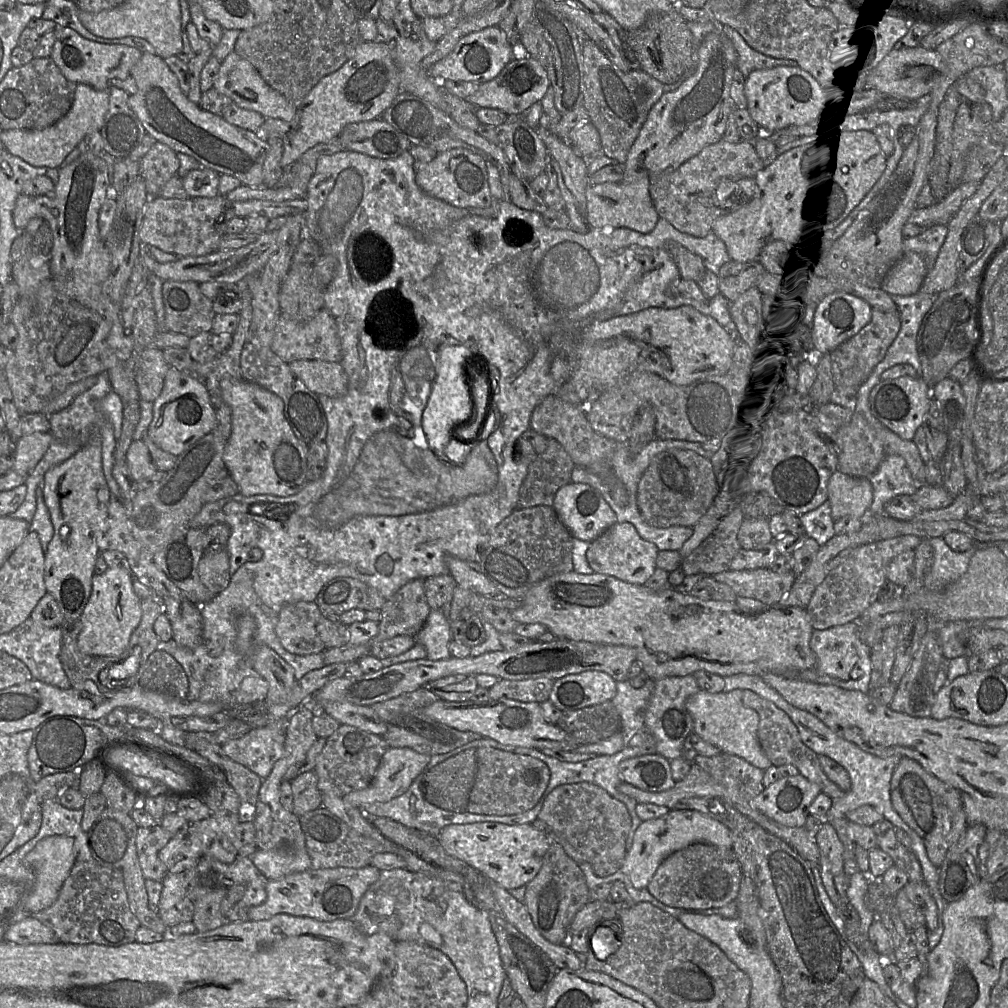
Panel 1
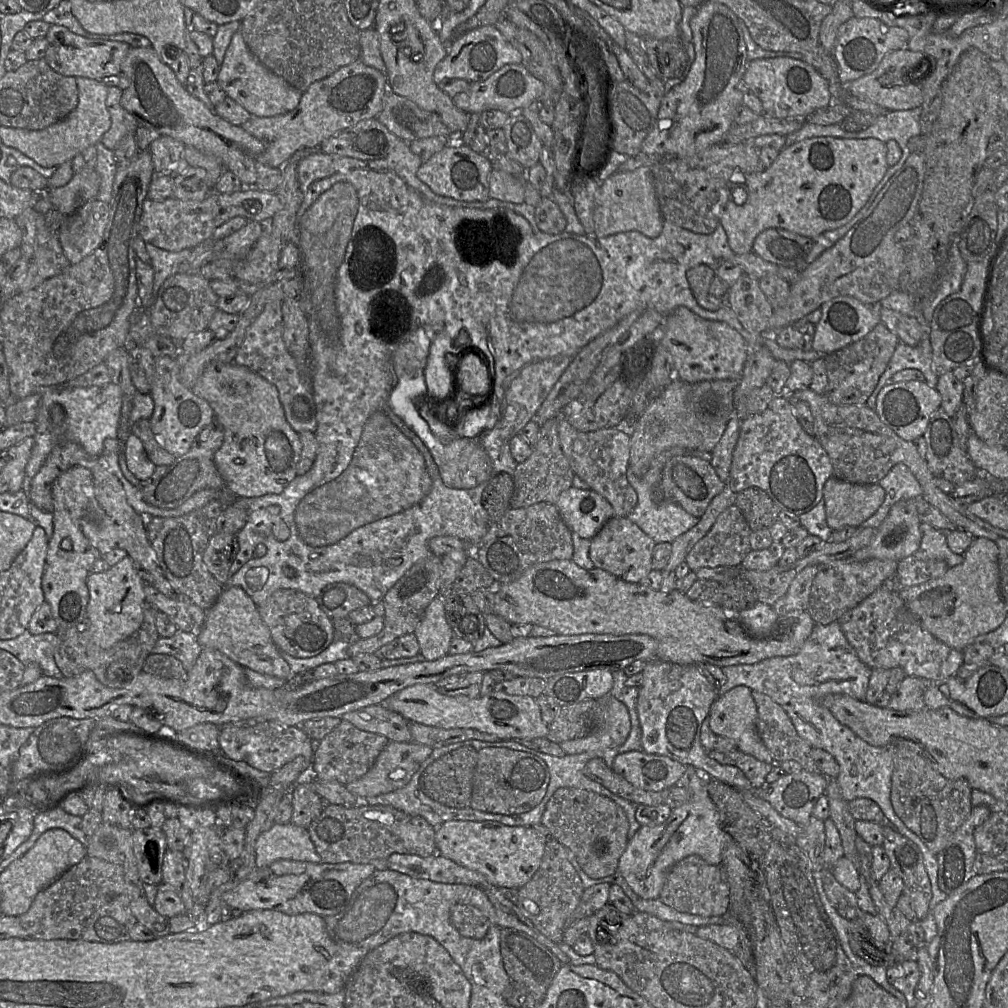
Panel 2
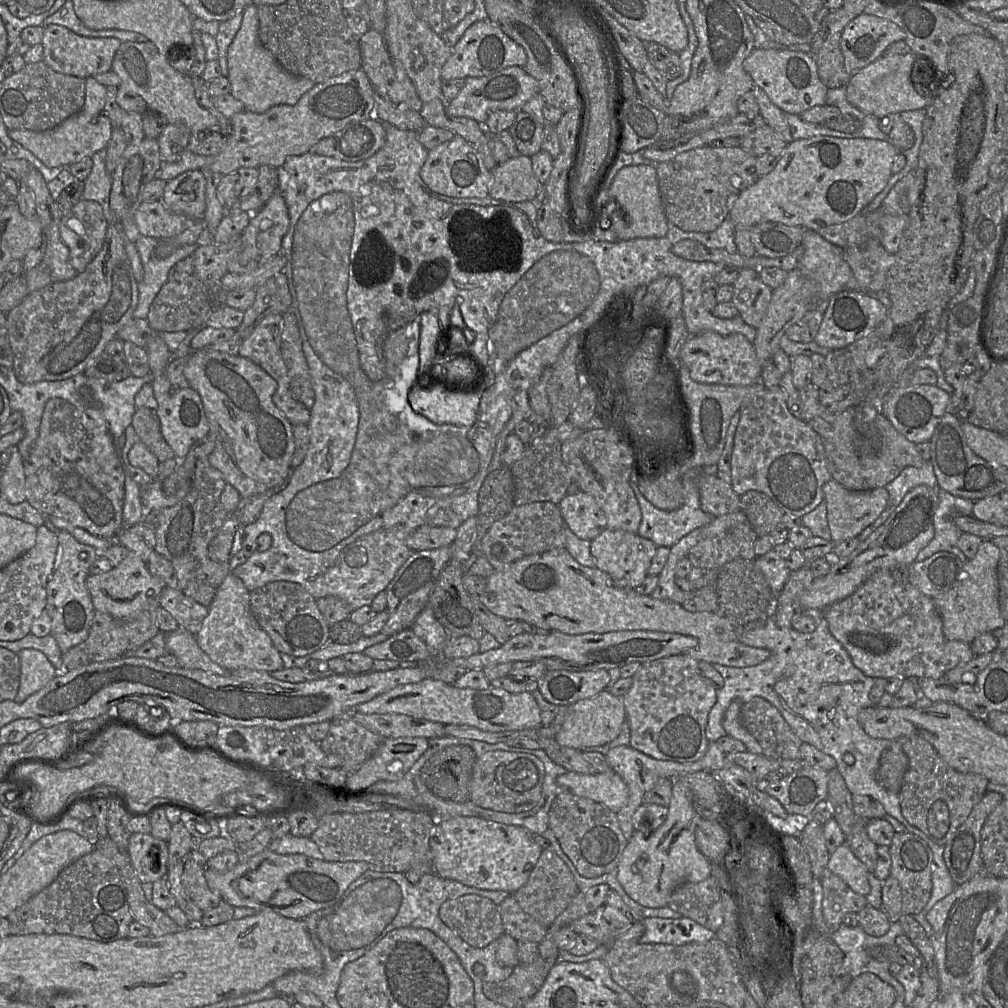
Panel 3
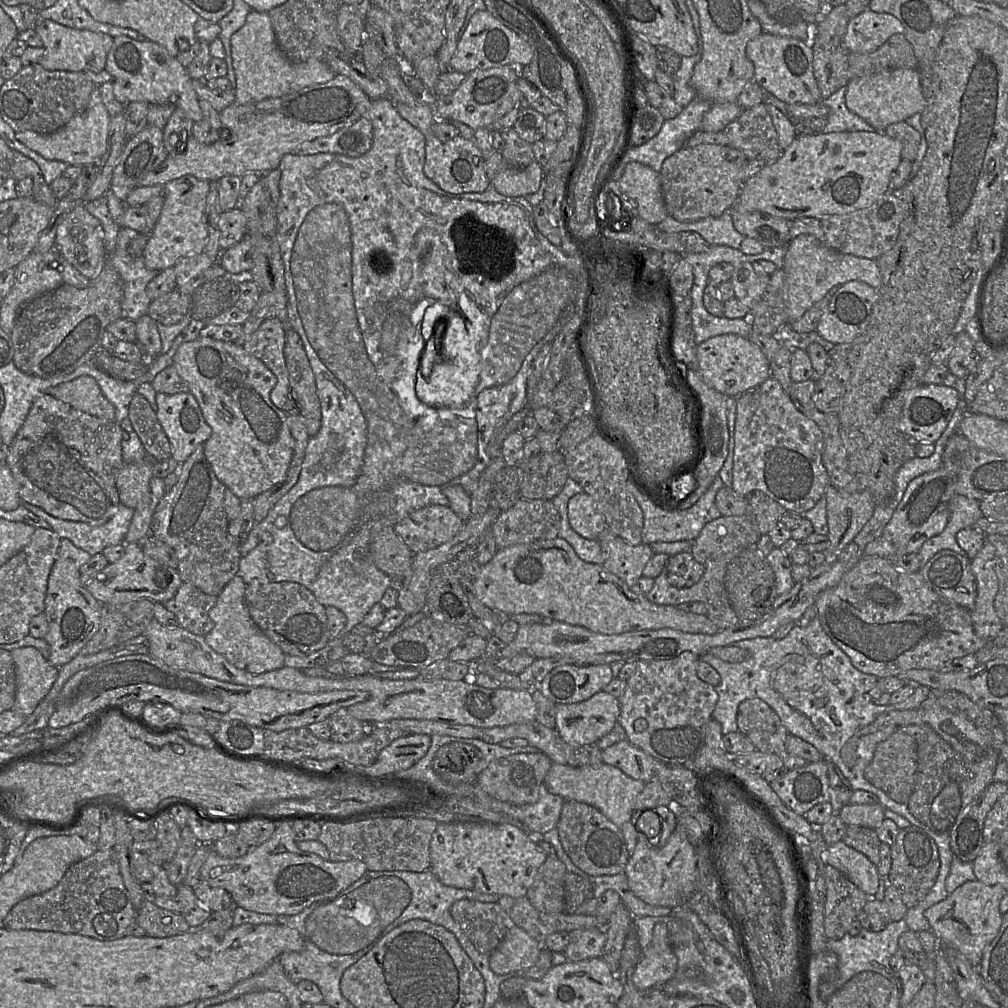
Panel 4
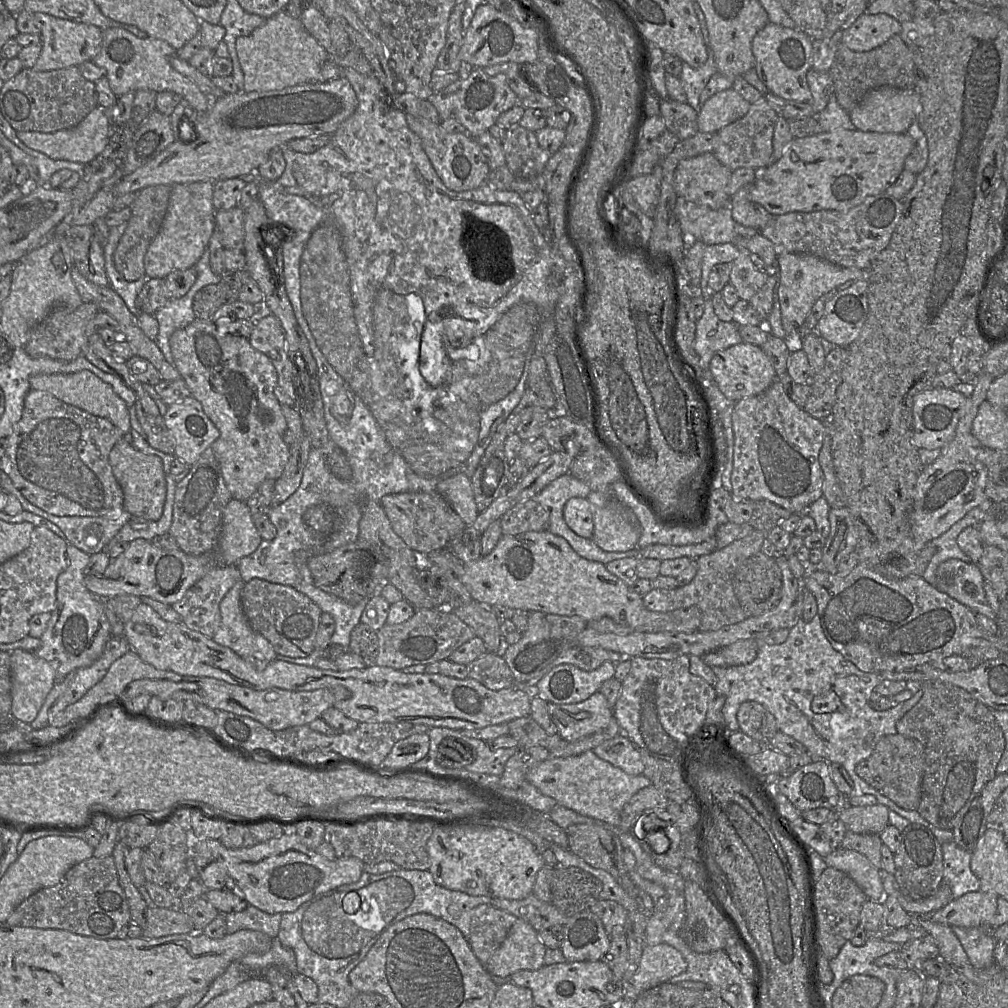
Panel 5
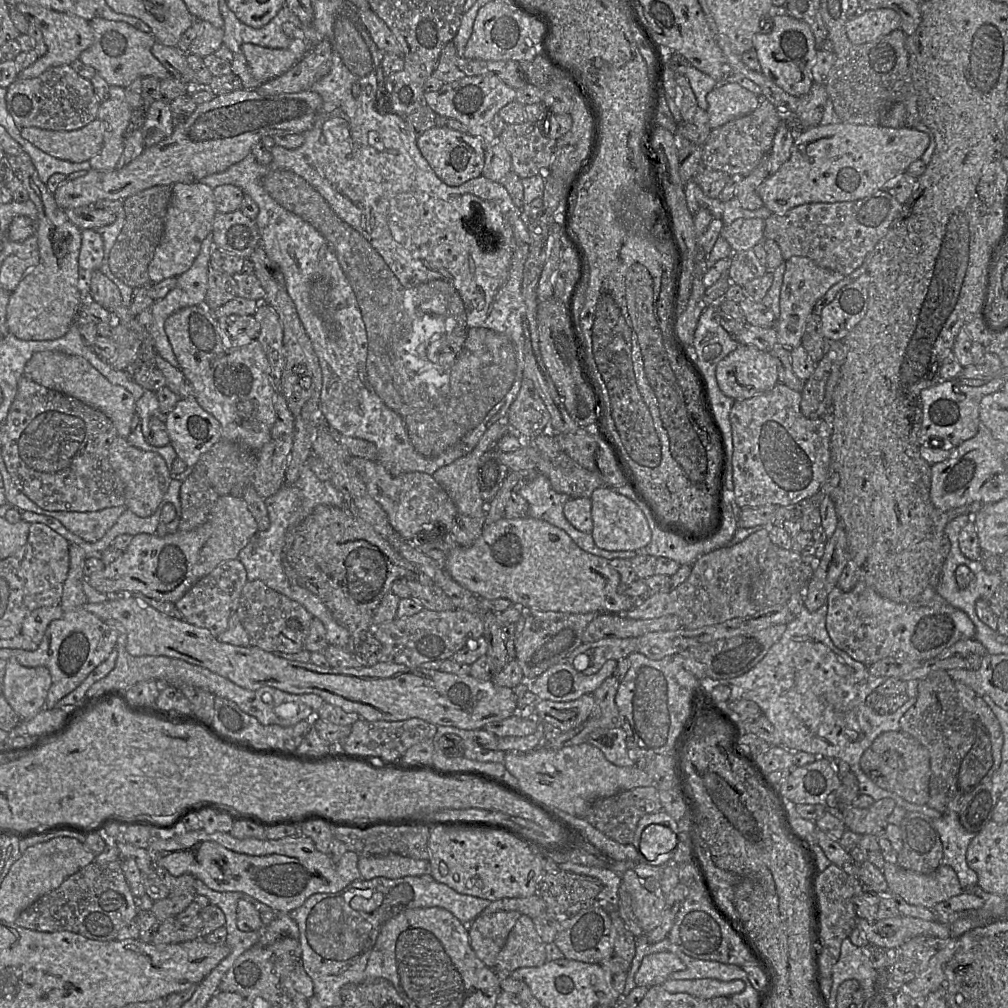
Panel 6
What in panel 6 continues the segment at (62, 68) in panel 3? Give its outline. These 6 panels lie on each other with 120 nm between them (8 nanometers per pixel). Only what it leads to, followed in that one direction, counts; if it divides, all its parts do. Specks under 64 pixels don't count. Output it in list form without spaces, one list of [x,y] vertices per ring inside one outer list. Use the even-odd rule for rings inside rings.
[[[23,3],[17,4],[15,8],[27,18],[30,24],[34,24],[41,30],[44,43],[47,47],[45,55],[39,57],[25,70],[19,72],[19,79],[36,78],[49,68],[70,65],[79,59],[80,54],[93,43],[93,32],[89,21],[81,17],[41,6],[29,6]]]

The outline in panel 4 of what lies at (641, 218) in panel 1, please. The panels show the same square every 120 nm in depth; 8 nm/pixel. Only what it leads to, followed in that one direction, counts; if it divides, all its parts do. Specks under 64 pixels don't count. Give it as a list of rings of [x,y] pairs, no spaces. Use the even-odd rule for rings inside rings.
[[[640,162],[626,165],[618,181],[620,191],[637,204],[637,215],[650,224],[657,225],[667,214],[659,173]]]

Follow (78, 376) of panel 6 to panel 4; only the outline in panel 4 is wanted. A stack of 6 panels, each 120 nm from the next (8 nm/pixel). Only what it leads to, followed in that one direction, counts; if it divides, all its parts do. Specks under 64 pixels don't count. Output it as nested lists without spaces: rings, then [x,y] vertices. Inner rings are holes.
[[[81,376],[52,387],[47,394],[89,415],[115,420],[115,407],[104,396],[96,380],[90,376]]]

